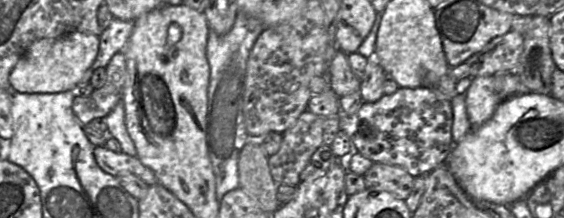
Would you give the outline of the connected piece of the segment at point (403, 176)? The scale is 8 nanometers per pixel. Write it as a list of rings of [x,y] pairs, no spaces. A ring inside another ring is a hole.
[[[378,162],[363,176],[367,188],[392,193],[402,200],[410,195],[415,181],[403,168]]]

